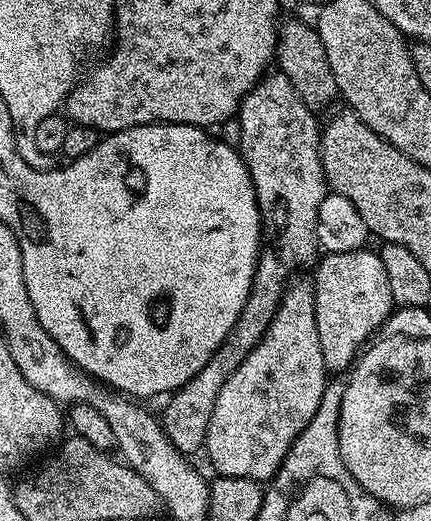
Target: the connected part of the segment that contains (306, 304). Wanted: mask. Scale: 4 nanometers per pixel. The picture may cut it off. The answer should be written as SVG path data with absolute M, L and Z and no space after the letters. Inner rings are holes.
M293 280L289 284L274 315L274 323L270 323L258 347L246 355L242 367L238 367L238 371L226 379L222 391L218 391L214 412L210 414L210 427L206 431L203 452L208 453L209 463L221 477L241 477L261 483L271 481L282 467L296 437L302 435L322 403L326 370L322 359L322 343L318 343L318 319L314 319L313 282L300 280Z

